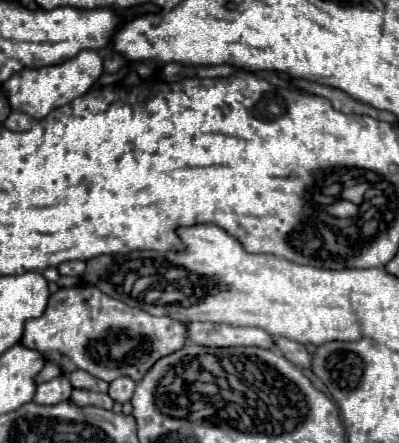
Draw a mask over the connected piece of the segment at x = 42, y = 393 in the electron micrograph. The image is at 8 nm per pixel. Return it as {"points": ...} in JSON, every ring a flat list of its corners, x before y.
{"points":[[57,376,49,382,43,382,37,386,35,390,35,398,33,402,37,404,45,404,45,406,51,406,51,404,59,404,59,402,67,402,69,396,71,396,71,382,67,376]]}

